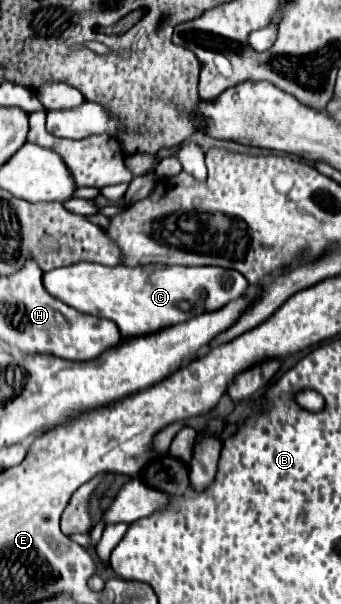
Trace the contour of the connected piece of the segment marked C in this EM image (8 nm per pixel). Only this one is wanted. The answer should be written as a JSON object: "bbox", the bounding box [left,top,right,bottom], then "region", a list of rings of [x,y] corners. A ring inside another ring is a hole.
{"bbox":[44,263,248,337],"region":[[[78,263],[44,273],[44,289],[74,307],[80,313],[106,317],[114,321],[122,337],[140,337],[164,327],[184,323],[204,311],[216,311],[228,301],[240,297],[248,281],[234,269],[224,267],[178,267],[178,265],[150,265],[150,267],[104,267],[98,263]]]}

